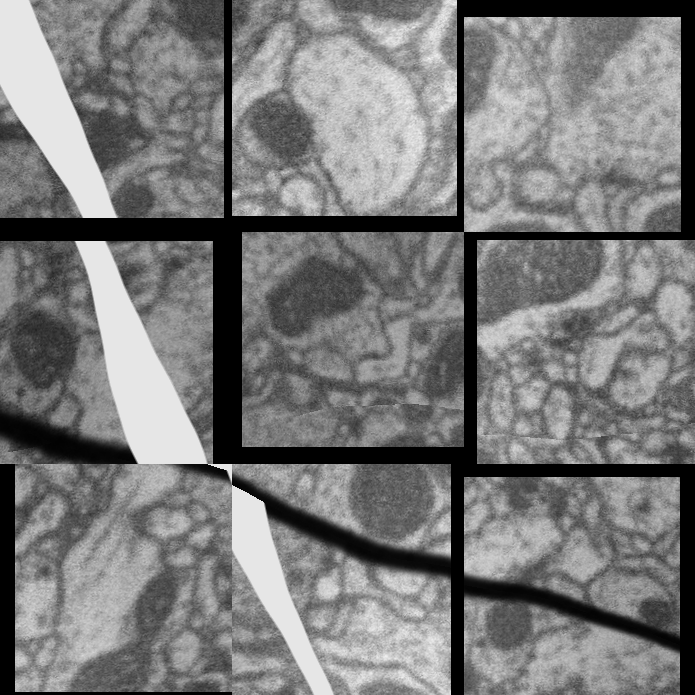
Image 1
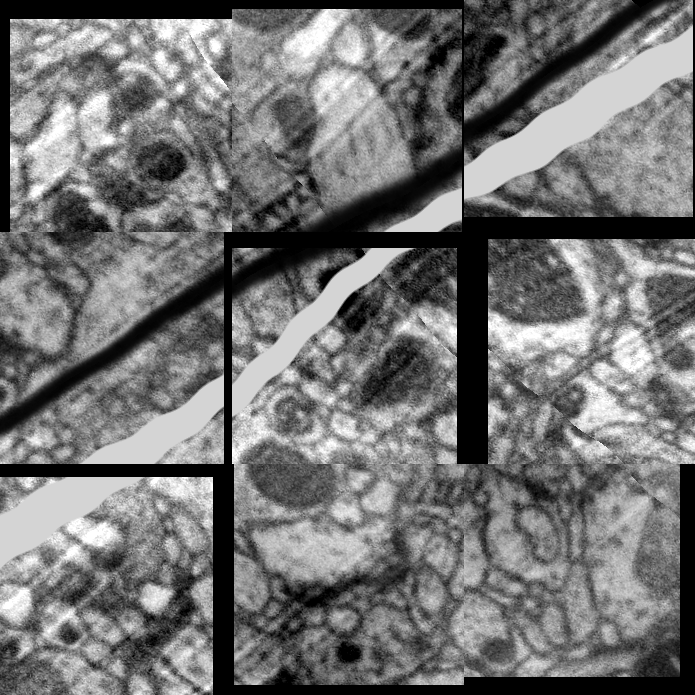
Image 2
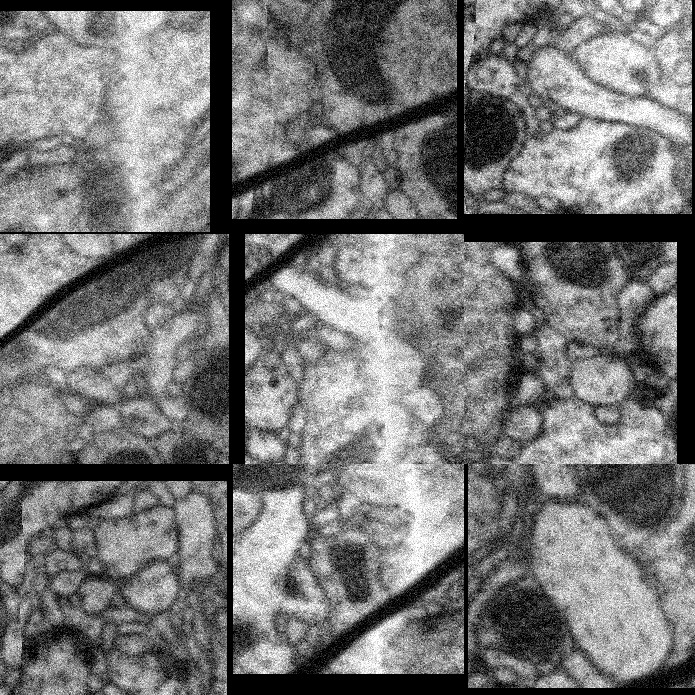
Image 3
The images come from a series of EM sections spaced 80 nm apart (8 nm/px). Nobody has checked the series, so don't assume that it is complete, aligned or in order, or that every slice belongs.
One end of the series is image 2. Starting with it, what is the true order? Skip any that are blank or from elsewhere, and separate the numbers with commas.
2, 1, 3

